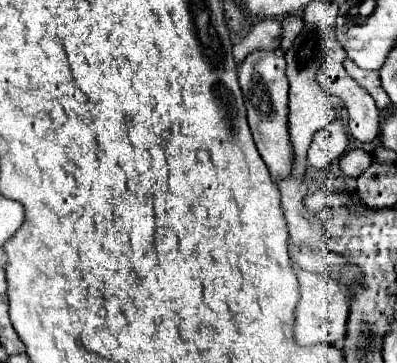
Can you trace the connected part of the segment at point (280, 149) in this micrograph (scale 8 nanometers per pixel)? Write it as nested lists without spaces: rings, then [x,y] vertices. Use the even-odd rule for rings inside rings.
[[[282,50],[272,52],[252,52],[238,70],[238,82],[244,92],[244,104],[248,112],[248,124],[256,142],[256,148],[266,162],[272,180],[286,178],[290,174],[290,166],[294,164],[294,150],[290,150],[290,134],[288,134],[288,80],[286,80],[286,60]]]

